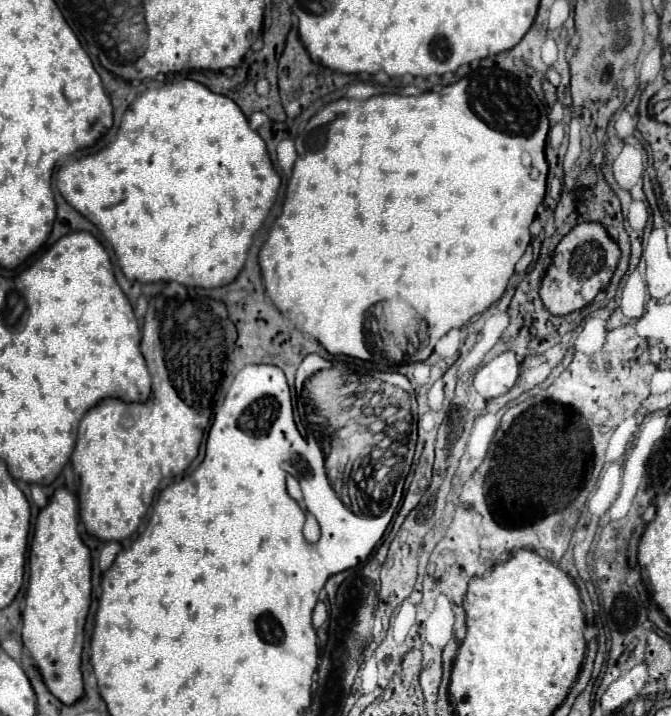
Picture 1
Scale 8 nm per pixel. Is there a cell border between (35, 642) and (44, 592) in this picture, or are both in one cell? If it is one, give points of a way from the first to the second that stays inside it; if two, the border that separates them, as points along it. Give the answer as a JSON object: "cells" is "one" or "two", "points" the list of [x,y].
{"cells":"one","points":[[50,621],[42,608]]}

